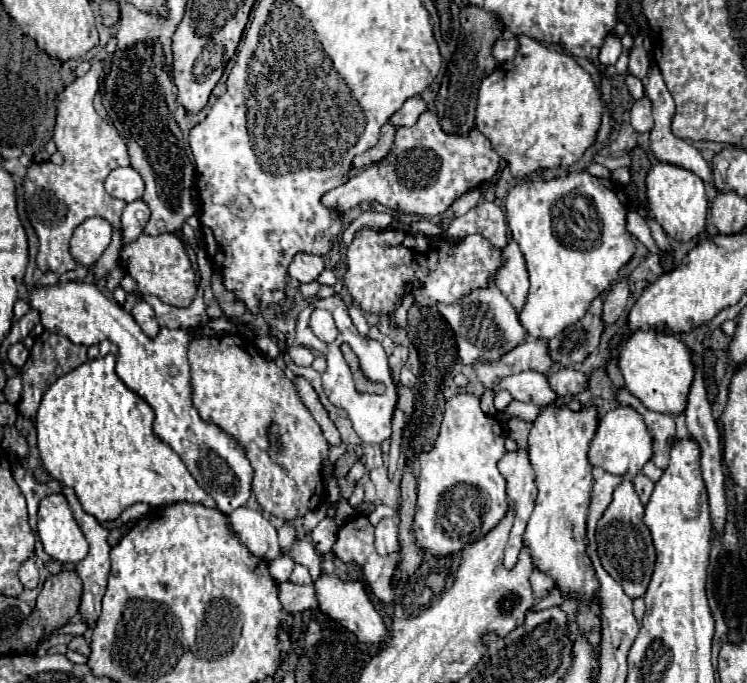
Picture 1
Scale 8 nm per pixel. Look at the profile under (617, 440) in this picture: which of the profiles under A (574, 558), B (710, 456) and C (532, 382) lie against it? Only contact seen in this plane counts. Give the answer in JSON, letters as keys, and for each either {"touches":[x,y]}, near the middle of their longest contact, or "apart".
{"A":{"touches":[590,442]},"B":"apart","C":"apart"}

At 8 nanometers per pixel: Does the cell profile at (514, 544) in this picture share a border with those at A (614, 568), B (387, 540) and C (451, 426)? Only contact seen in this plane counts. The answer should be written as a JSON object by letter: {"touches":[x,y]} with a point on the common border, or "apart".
{"A":"apart","B":"apart","C":{"touches":[504,477]}}

